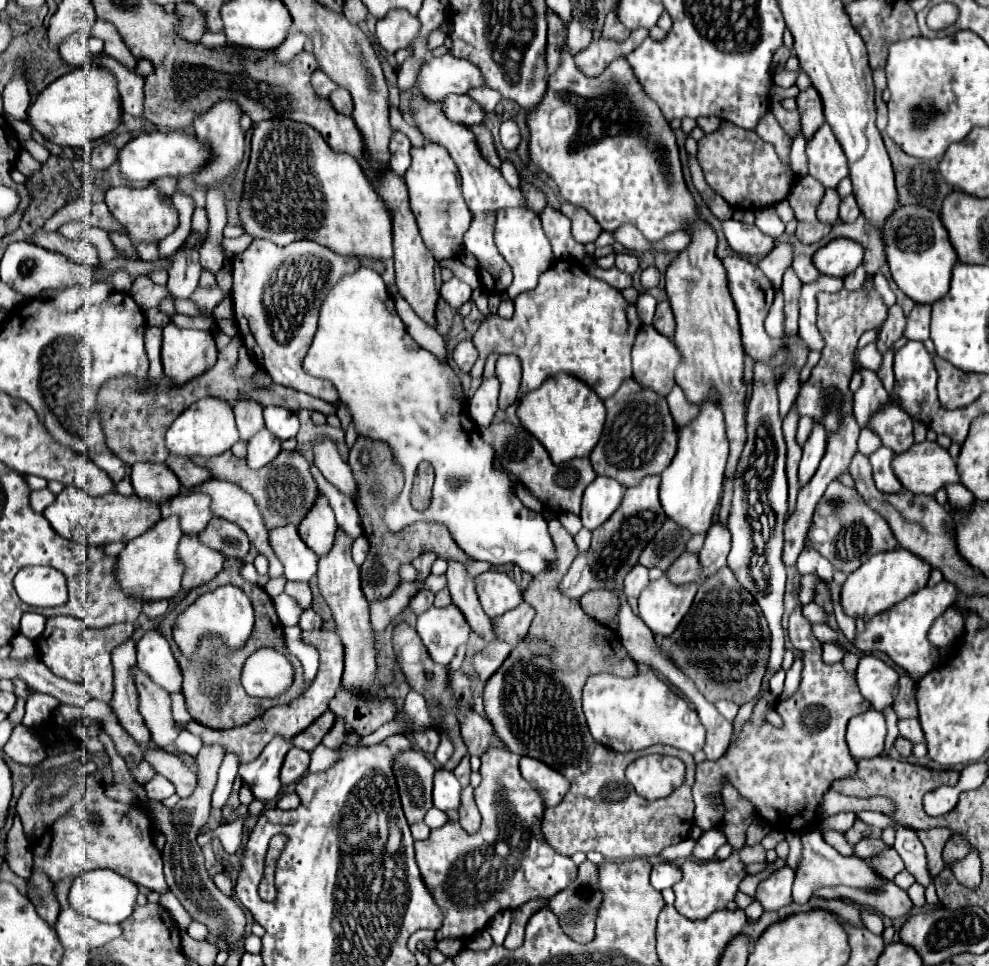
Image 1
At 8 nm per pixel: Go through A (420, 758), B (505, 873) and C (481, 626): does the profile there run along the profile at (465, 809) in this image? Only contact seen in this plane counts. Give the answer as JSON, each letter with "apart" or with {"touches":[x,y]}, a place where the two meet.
{"A":"apart","B":{"touches":[480,817]},"C":"apart"}

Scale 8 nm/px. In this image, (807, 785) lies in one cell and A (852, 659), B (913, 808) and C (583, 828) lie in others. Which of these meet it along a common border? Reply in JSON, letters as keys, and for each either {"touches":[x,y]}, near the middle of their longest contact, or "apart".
{"A":{"touches":[846,669]},"B":{"touches":[846,776]},"C":{"touches":[691,795]}}

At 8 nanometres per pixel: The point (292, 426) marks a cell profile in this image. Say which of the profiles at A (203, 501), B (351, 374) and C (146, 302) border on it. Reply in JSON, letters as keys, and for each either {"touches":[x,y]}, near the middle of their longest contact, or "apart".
{"A":"apart","B":"apart","C":"apart"}

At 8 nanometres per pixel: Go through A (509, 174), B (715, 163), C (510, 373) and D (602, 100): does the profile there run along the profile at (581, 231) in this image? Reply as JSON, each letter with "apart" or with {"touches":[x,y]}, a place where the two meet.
{"A":"apart","B":"apart","C":"apart","D":{"touches":[587,212]}}

